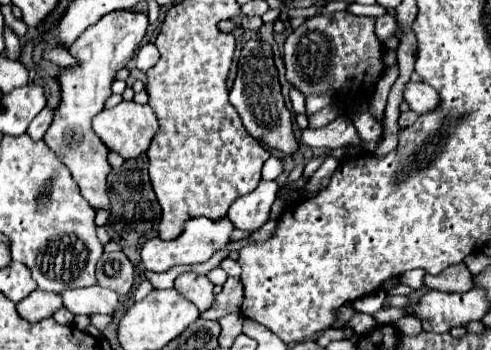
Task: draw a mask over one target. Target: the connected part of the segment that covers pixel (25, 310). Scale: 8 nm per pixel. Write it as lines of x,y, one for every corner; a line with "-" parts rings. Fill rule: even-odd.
35,289
31,295
27,295
23,301
17,303
19,315
29,319
29,321
39,321
43,317
51,317
61,307
63,307
61,295
47,293
47,291
41,291
41,289

